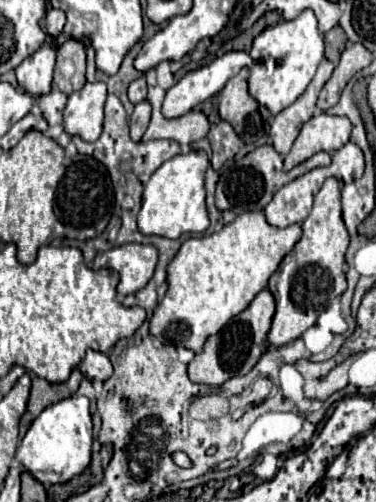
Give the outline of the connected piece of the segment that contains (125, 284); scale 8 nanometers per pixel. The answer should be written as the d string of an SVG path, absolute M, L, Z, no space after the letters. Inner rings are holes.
M128 243L106 251L106 257L108 267L120 273L118 293L130 295L146 287L146 283L152 279L158 261L158 249L154 245Z

